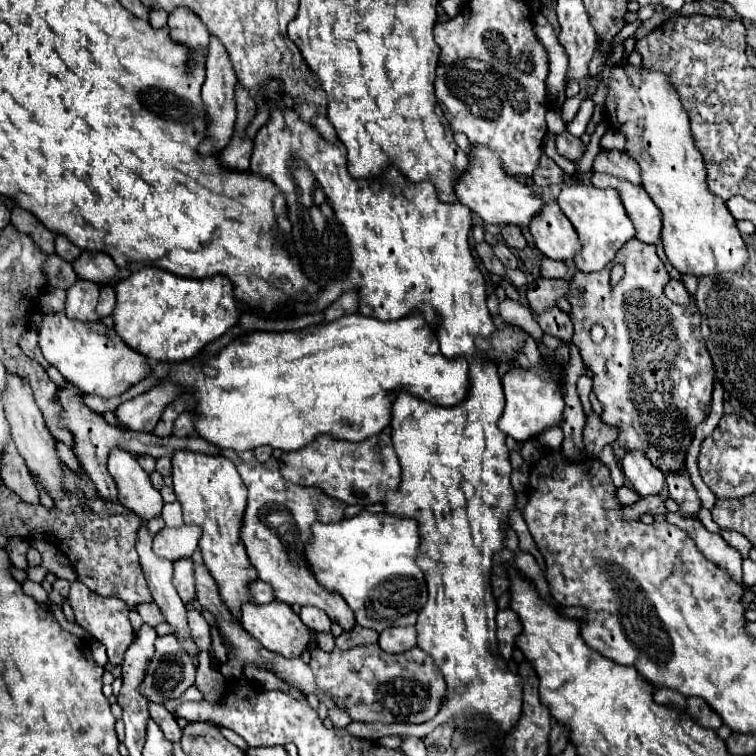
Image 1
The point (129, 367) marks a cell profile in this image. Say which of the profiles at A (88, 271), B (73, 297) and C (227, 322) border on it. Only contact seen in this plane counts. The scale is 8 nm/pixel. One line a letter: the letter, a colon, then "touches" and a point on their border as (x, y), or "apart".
A: apart
B: touches (78, 319)
C: touches (131, 346)

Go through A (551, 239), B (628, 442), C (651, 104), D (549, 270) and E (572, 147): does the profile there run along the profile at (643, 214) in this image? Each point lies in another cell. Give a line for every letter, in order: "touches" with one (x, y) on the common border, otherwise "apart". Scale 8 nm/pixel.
A: apart
B: touches (643, 241)
C: touches (656, 207)
D: apart
E: apart

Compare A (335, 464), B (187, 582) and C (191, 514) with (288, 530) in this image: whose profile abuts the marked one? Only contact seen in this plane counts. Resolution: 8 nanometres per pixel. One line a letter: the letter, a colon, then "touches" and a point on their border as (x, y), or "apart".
A: touches (308, 486)
B: apart
C: touches (244, 512)

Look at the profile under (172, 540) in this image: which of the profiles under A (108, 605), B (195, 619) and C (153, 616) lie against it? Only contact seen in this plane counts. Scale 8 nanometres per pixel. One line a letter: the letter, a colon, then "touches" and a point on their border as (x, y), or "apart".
A: apart
B: apart
C: apart

